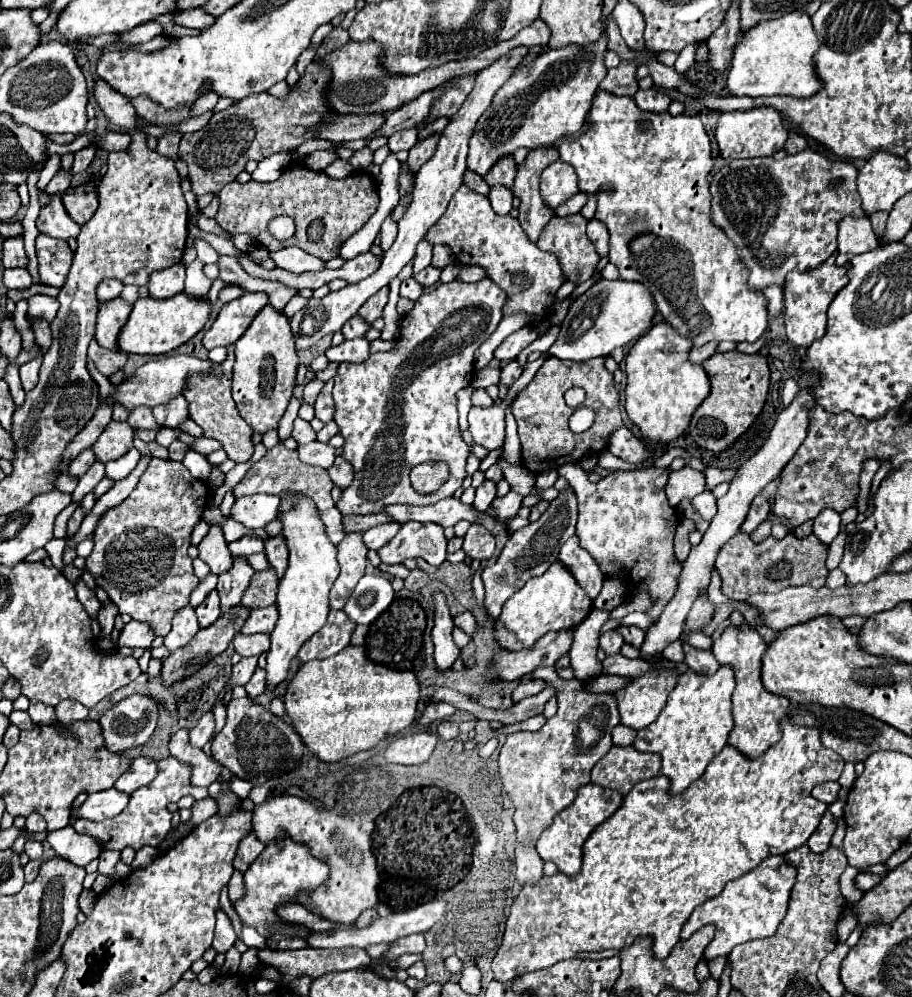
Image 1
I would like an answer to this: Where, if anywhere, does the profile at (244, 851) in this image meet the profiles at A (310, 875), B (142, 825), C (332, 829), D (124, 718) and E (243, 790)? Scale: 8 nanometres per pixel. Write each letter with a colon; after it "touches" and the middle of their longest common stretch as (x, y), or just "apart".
A: touches (255, 859)
B: apart
C: touches (258, 838)
D: apart
E: apart

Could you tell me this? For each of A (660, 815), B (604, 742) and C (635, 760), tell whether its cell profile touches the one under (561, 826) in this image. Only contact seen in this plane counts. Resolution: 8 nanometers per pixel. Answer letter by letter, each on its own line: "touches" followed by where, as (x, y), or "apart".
A: touches (587, 838)
B: touches (561, 809)
C: touches (608, 788)

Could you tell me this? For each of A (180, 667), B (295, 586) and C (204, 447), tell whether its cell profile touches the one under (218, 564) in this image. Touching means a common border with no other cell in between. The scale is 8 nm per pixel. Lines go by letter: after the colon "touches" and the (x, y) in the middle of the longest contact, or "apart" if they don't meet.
A: apart
B: apart
C: apart

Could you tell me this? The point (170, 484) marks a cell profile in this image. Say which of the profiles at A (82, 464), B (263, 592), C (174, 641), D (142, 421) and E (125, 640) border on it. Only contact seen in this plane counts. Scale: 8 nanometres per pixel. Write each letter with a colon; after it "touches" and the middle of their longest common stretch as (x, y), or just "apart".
A: apart
B: apart
C: touches (173, 617)
D: apart
E: touches (148, 623)

